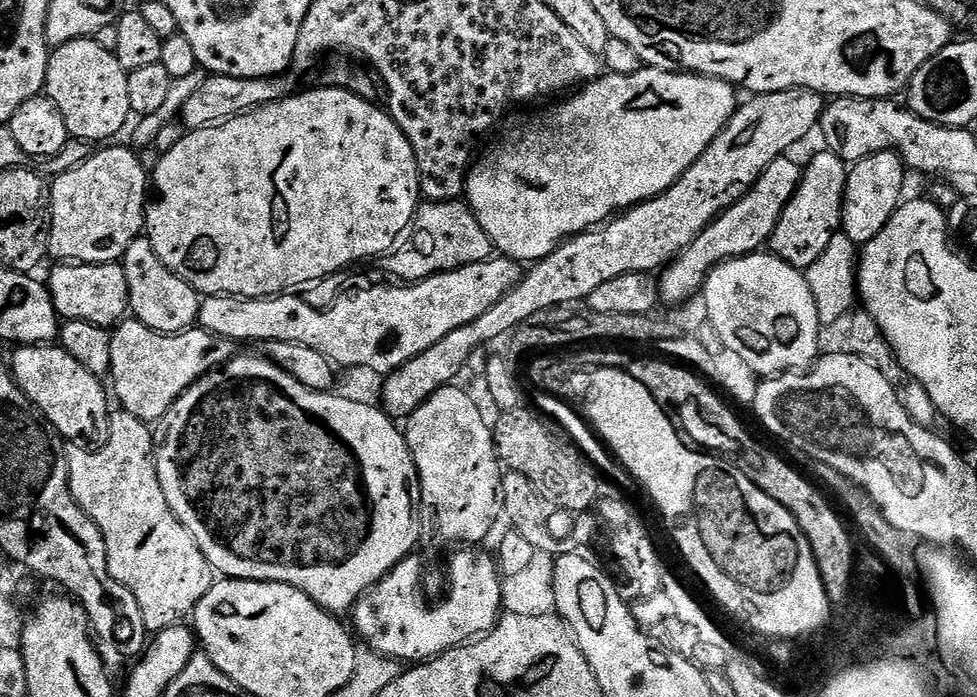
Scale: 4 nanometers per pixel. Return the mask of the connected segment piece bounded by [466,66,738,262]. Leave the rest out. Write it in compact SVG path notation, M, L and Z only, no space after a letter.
M642 66L634 74L601 74L572 94L577 96L561 99L553 112L506 129L504 137L469 168L466 203L499 255L517 262L546 258L568 237L597 227L625 208L674 186L736 113L736 92L727 80L683 70L664 72Z

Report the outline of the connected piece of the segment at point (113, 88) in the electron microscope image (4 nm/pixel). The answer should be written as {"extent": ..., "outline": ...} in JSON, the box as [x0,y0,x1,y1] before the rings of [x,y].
{"extent":[44,39,133,142],"outline":[[[94,39],[75,40],[74,42],[66,42],[60,48],[52,48],[48,57],[48,69],[46,70],[46,82],[44,83],[44,92],[54,102],[54,106],[58,106],[59,112],[62,114],[62,119],[66,121],[66,130],[69,137],[74,140],[83,140],[85,142],[93,142],[92,140],[104,140],[100,142],[108,142],[111,136],[116,136],[120,131],[127,129],[130,124],[130,119],[133,115],[132,107],[130,106],[130,93],[126,91],[126,82],[128,81],[128,73],[122,70],[122,66],[118,62],[115,52],[104,50],[102,46],[98,46]]]}

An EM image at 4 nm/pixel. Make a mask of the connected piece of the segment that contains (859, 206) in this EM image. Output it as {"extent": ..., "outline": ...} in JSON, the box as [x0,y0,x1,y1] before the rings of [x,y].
{"extent":[840,152,906,246],"outline":[[[879,152],[862,158],[848,169],[844,191],[844,209],[840,219],[842,230],[856,243],[863,246],[878,238],[890,218],[905,199],[904,175],[906,169],[899,152]]]}

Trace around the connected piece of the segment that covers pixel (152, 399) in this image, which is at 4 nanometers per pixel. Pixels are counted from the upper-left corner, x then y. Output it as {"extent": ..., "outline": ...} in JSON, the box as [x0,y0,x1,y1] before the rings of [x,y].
{"extent":[110,318,238,422],"outline":[[[125,318],[111,329],[110,381],[111,391],[120,399],[119,407],[145,422],[163,421],[165,414],[174,406],[178,397],[208,375],[223,369],[237,355],[238,344],[221,336],[210,334],[206,329],[193,326],[186,332],[169,334],[150,330],[142,321]]]}

